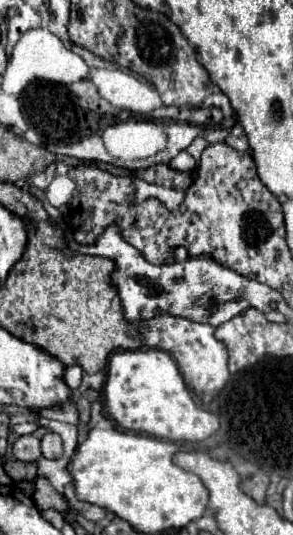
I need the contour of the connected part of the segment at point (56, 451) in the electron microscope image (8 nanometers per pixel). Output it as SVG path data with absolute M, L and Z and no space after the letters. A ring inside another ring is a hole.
M49 431L43 439L41 439L41 451L47 459L59 459L63 455L63 441L57 433Z

